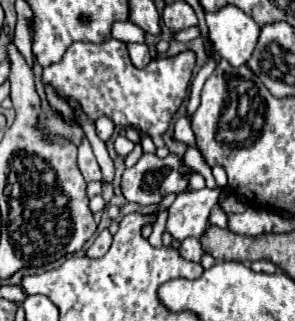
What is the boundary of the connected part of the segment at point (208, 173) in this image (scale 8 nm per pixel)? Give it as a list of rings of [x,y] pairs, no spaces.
[[[186,148],[182,160],[184,160],[192,170],[198,170],[198,172],[206,178],[206,186],[208,186],[208,188],[218,188],[218,184],[216,184],[216,180],[214,180],[214,176],[212,176],[212,170],[210,170],[210,166],[206,164],[204,156],[200,154],[200,150],[196,150],[196,148]]]

